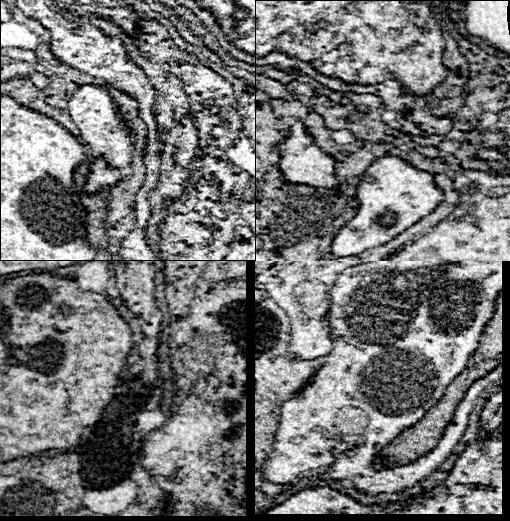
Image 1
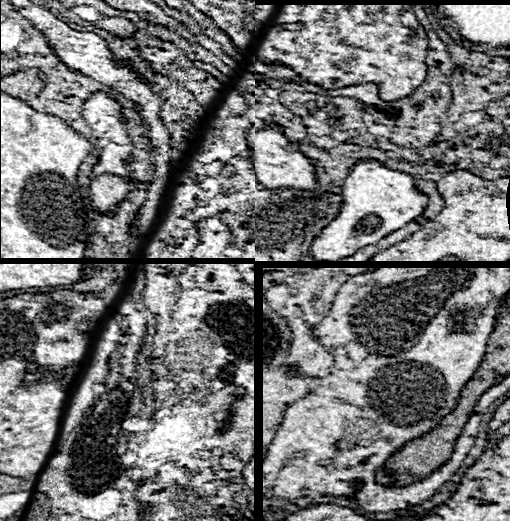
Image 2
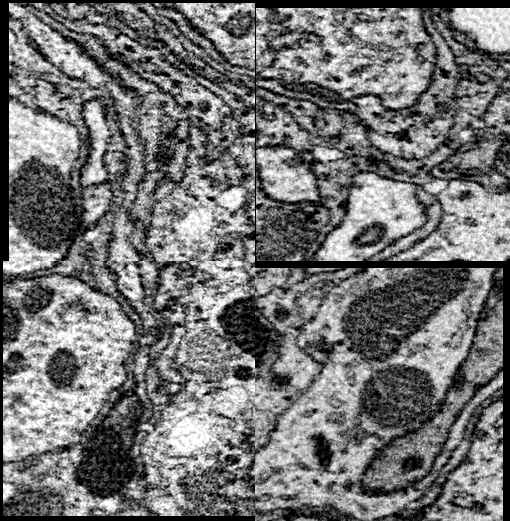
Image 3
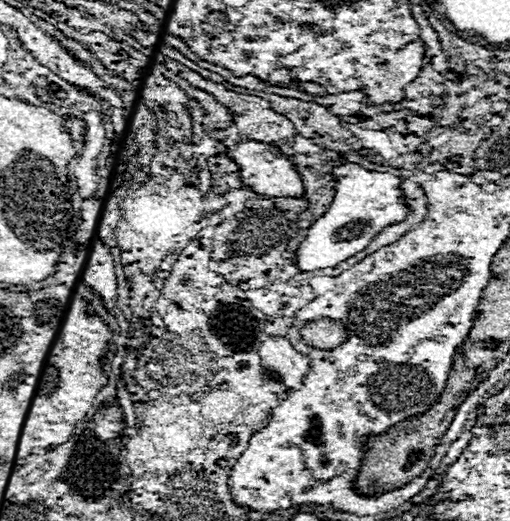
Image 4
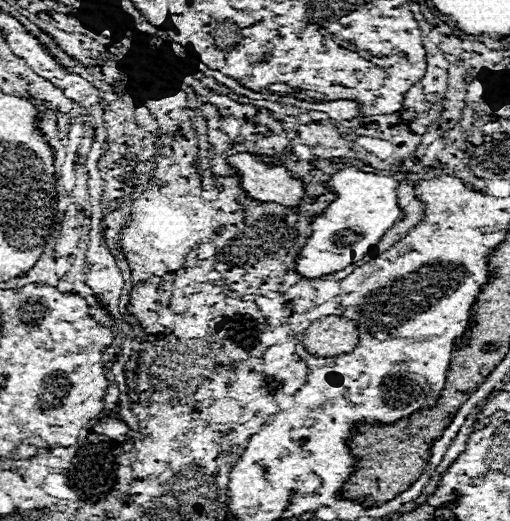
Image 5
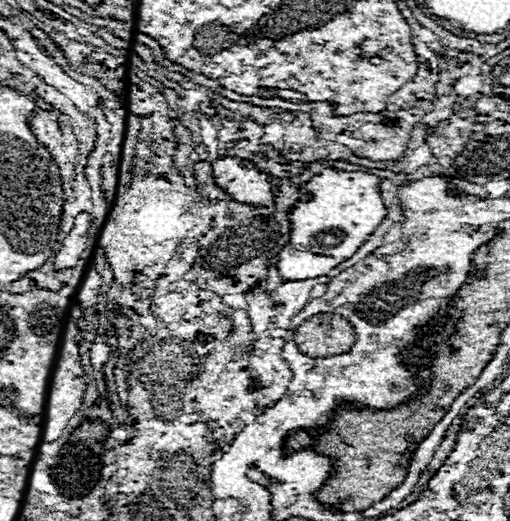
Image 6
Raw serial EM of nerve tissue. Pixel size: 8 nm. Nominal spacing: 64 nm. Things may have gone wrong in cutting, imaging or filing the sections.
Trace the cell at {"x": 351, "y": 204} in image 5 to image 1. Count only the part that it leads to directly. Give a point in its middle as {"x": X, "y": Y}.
{"x": 393, "y": 194}

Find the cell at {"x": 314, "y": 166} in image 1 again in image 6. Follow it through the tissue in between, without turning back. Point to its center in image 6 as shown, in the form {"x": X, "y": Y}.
{"x": 244, "y": 182}

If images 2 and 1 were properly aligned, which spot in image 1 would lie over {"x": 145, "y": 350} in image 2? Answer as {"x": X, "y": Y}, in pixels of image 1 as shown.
{"x": 155, "y": 350}

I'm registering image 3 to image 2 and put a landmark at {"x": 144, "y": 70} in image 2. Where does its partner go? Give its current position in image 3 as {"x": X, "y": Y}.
{"x": 136, "y": 68}

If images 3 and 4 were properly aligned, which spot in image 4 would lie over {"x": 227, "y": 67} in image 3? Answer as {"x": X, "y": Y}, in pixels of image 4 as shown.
{"x": 205, "y": 60}

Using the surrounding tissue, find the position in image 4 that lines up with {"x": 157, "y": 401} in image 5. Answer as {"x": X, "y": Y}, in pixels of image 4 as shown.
{"x": 148, "y": 398}

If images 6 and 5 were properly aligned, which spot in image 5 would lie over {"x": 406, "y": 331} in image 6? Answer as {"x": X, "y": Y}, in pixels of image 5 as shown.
{"x": 412, "y": 333}

